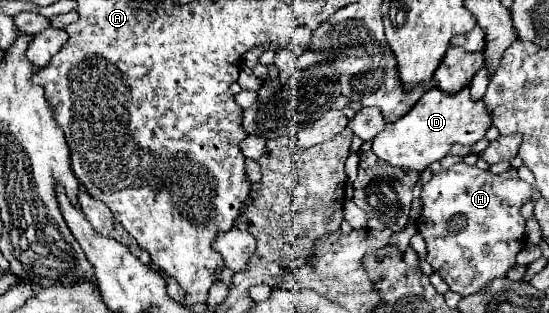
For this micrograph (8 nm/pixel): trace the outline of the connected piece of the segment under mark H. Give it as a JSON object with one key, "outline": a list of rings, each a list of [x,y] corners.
{"outline":[[[463,162],[445,172],[433,174],[433,178],[423,184],[423,212],[417,220],[417,230],[427,242],[427,262],[449,284],[451,292],[457,292],[461,296],[479,292],[487,282],[505,278],[507,270],[515,266],[515,256],[525,246],[525,218],[521,216],[521,206],[531,200],[531,192],[531,184],[523,182],[515,170],[493,174],[489,170],[479,170],[477,166],[467,166]]]}

